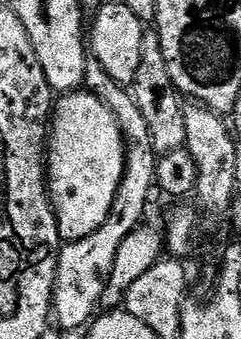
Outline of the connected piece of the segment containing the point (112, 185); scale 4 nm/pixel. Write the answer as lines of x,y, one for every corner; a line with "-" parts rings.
84,88
60,95
53,103
47,139
47,185
53,209
57,212
57,230
61,233
62,243
83,240
83,236
91,236
91,232
104,224
115,204
124,171
125,141
111,108

